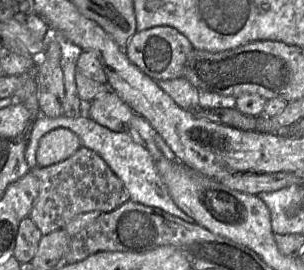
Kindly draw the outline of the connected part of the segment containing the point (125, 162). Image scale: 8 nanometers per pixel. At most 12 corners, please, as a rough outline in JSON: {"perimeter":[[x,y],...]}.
{"perimeter":[[38,117],[25,151],[41,138],[71,130],[124,183],[131,201],[193,219],[172,200],[149,151],[89,117]]}

